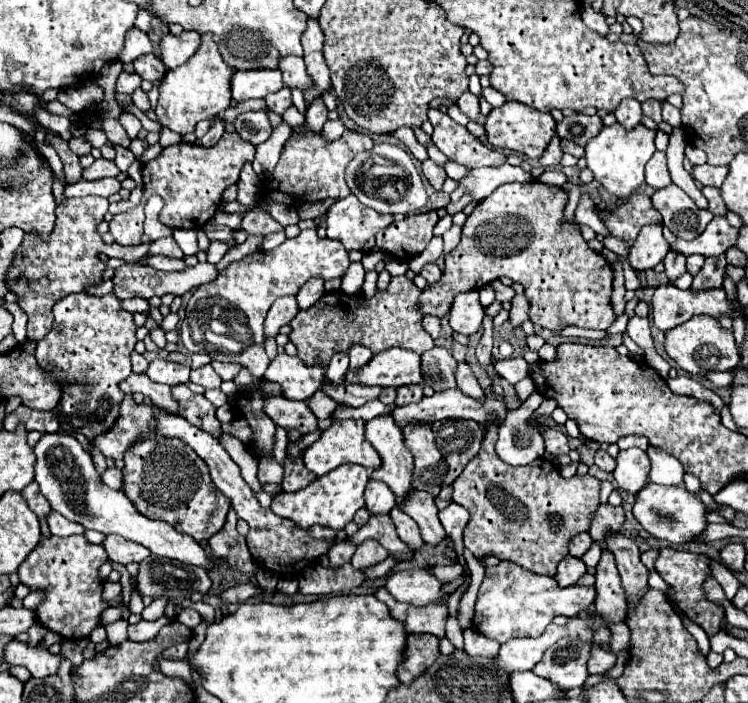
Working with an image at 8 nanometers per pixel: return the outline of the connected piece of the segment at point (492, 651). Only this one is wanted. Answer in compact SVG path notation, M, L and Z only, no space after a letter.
M476 628L464 630L464 650L470 652L472 656L496 656L498 648L500 648L498 642L482 634L476 634Z

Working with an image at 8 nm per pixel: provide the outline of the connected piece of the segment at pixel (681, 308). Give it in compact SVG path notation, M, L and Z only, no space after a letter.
M672 284L658 286L652 296L652 322L658 330L668 332L696 314L710 314L714 318L720 314L732 316L730 306L724 288L692 292L678 290Z

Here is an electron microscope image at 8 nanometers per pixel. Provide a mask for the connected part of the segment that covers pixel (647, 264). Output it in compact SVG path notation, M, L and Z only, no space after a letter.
M656 224L644 226L630 248L630 264L634 270L650 270L664 260L670 246L662 236L662 228Z

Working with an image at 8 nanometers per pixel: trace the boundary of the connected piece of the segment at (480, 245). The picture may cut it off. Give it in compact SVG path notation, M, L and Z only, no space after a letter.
M524 182L524 184L502 184L492 192L486 200L478 202L474 212L462 226L462 240L460 244L444 256L444 274L438 284L428 284L420 298L418 306L424 316L444 318L450 312L452 298L460 292L480 290L502 276L520 282L526 290L524 294L530 298L530 320L548 330L562 330L566 326L580 326L580 328L594 328L594 330L608 330L610 324L616 320L616 314L610 306L612 294L612 266L608 260L590 250L580 234L578 222L564 222L564 208L568 204L566 190L558 186L548 186L542 182Z

